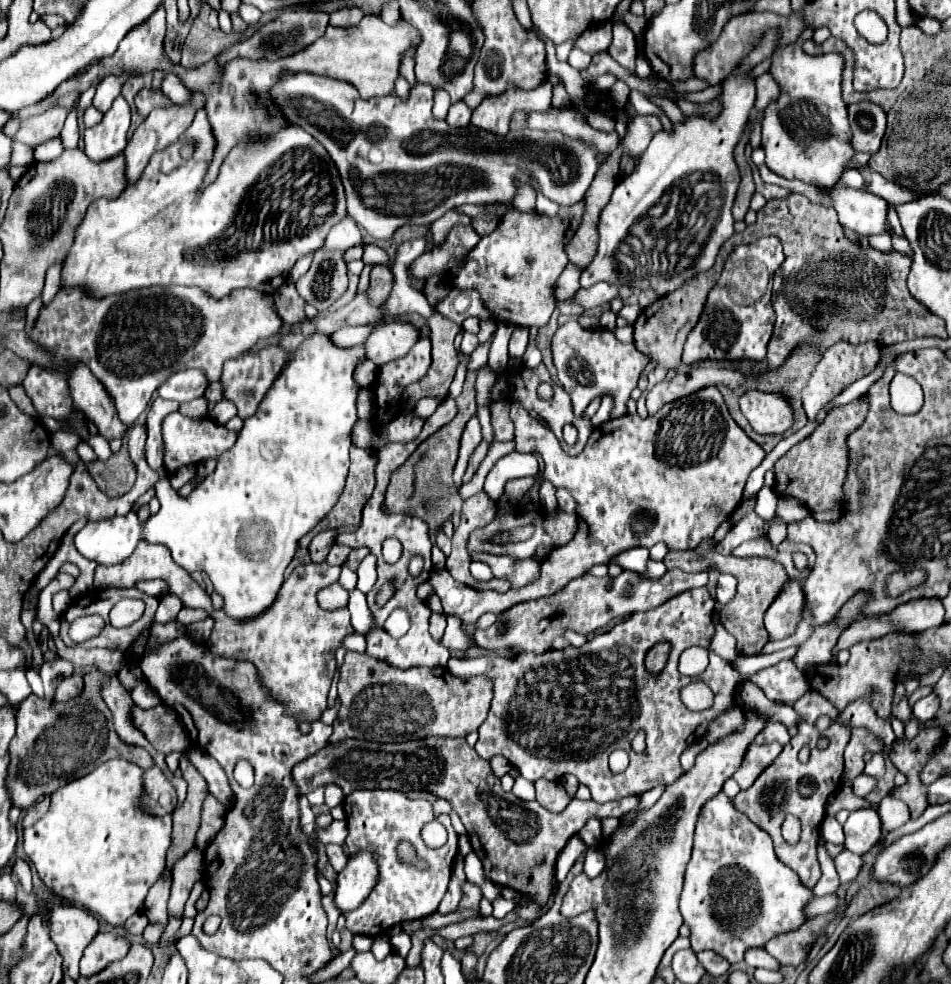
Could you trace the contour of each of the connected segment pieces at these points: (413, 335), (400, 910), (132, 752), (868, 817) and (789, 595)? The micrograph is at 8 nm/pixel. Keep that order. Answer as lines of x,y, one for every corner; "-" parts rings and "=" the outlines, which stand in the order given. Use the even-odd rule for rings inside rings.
384,322
366,340
366,356
376,366
384,366
392,360
402,358
420,338
420,332
402,322
=
356,790
344,798
342,808
346,812
346,822
350,828
350,834
346,838
350,854
368,850
374,854
380,868
380,880
372,890
372,898
366,898
356,910
343,913
346,928
352,934
380,936
396,924
434,914
448,890
452,864
458,854
458,834
454,832
448,814
438,816
438,822
448,830
446,844
440,848
428,848
420,832
424,824
432,822
436,816
432,814
432,804
426,800
410,800
396,790
-
400,842
410,842
414,846
416,854
426,862
424,870
418,870
416,866
413,868
411,864
403,863
398,858
=
90,674
86,678
80,698
68,702
46,702
30,694
18,708
16,714
16,736
10,742
10,768
8,768
8,790
12,794
12,804
26,810
40,796
52,794
52,790
86,776
96,766
110,758
126,758
142,766
142,770
152,768
152,758
146,750
124,744
112,728
112,714
100,698
98,692
100,676
=
860,808
850,812
846,824
846,848
854,854
866,854
881,837
881,821
876,810
=
788,580
778,598
766,612
766,630
772,630
772,640
782,640
792,634
802,620
804,594
798,580

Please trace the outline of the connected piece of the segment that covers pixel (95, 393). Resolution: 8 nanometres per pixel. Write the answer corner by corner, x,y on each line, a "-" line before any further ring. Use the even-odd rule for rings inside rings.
84,364
70,370
68,382
70,382
76,408
80,408
86,414
86,418
96,424
98,434
108,442
116,438
118,440
124,438
124,434
128,432
128,426
120,422
112,400
106,398
106,390

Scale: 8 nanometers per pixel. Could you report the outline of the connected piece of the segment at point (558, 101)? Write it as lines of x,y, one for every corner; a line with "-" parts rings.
563,84
553,87
552,105
558,109
566,109
571,106
569,95

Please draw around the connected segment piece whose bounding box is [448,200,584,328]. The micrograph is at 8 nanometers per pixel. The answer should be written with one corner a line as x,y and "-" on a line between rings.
584,200
572,208
560,208
556,216
546,216
536,210
520,212
512,206
500,220
498,228
484,236
468,254
466,262
452,268
448,278
456,288
478,290
484,306
498,322
542,328
554,312
554,284
566,266
564,248
582,222
582,214

